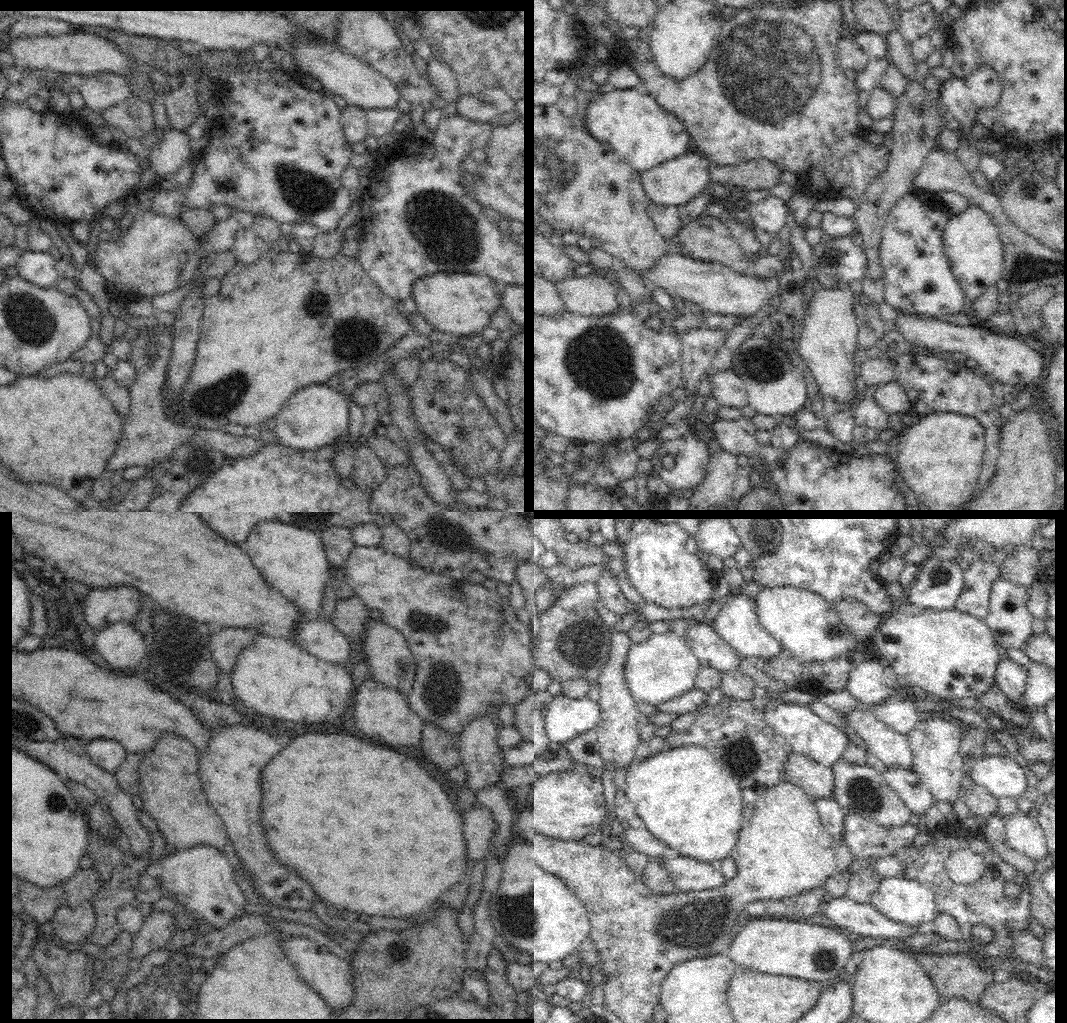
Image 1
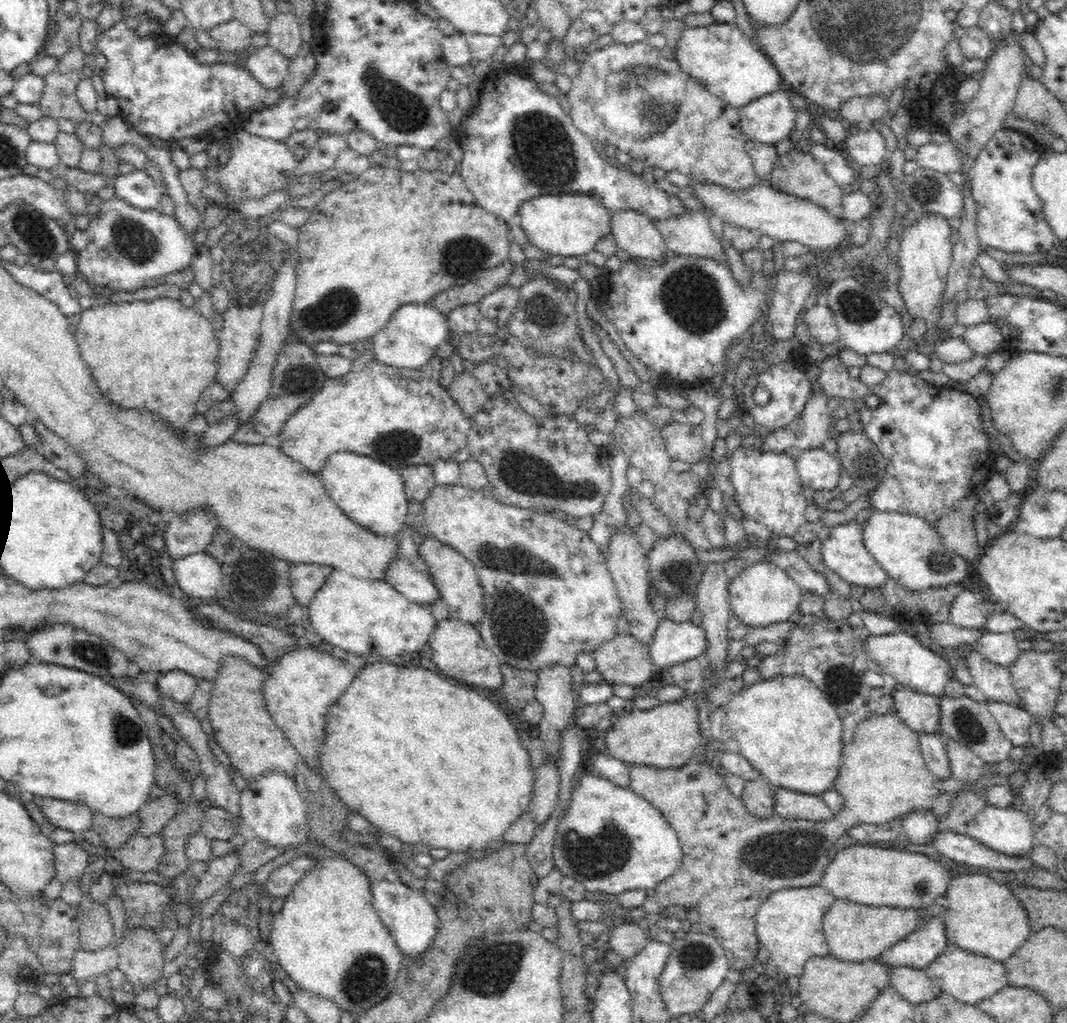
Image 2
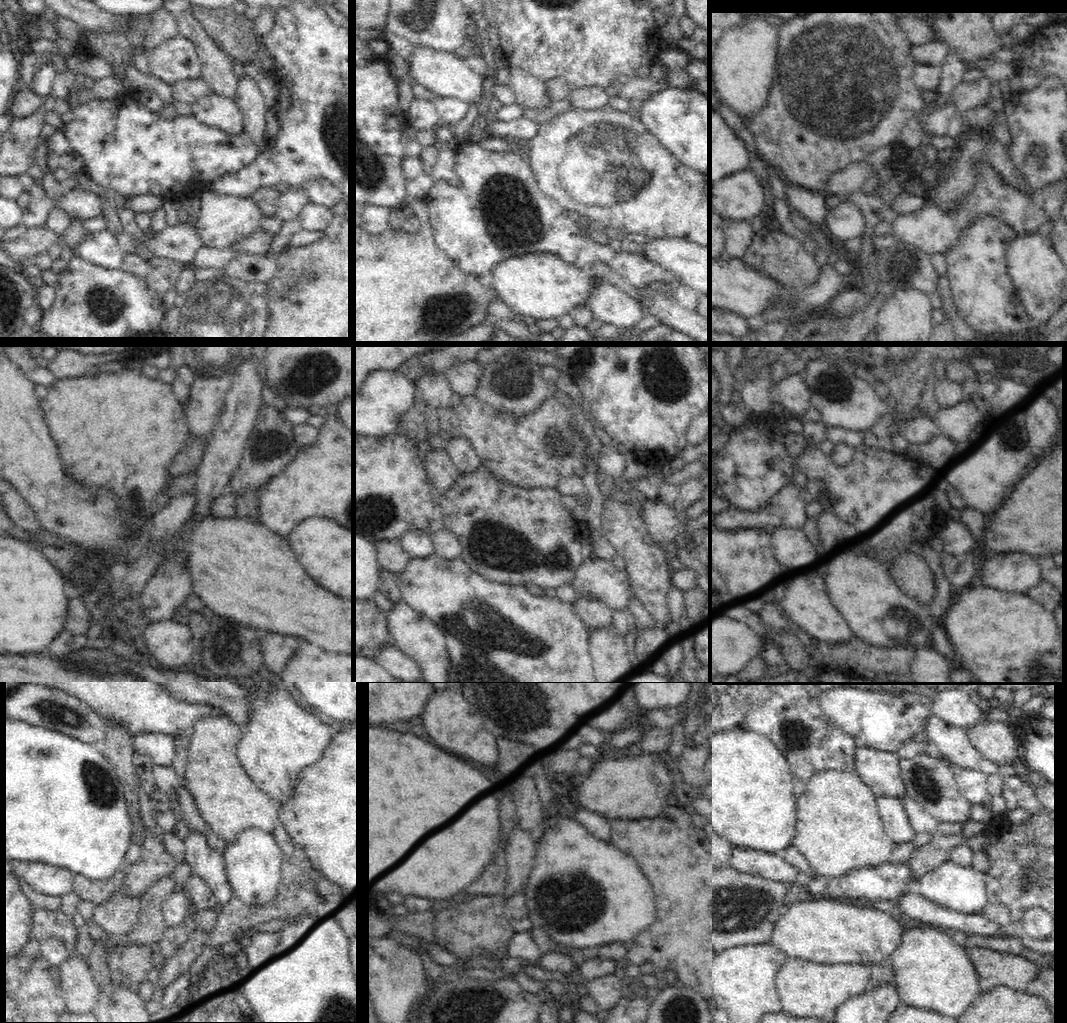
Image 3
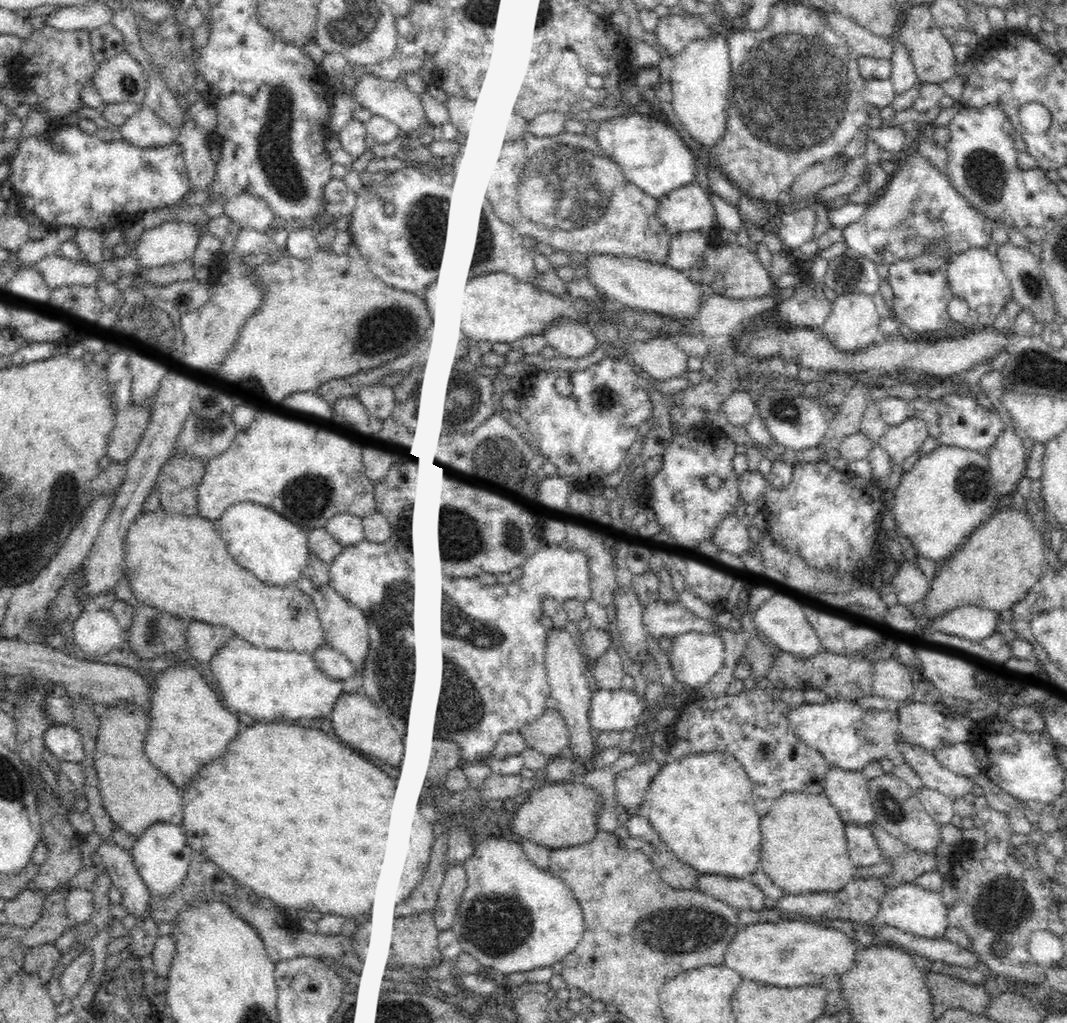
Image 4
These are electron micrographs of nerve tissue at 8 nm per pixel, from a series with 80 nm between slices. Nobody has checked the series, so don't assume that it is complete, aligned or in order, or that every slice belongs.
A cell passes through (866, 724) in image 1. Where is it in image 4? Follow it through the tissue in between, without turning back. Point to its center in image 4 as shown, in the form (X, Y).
(953, 785)

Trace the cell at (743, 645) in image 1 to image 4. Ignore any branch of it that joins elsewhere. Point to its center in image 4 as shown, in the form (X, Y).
(781, 619)

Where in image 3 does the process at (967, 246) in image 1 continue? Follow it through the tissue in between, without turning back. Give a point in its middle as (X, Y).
(1042, 283)

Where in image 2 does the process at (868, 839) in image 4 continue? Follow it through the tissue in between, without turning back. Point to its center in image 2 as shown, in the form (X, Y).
(932, 745)

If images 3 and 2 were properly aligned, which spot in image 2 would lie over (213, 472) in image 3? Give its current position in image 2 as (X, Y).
(244, 403)

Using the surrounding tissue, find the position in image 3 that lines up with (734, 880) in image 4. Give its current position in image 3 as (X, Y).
(773, 858)

